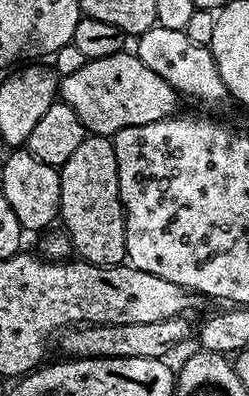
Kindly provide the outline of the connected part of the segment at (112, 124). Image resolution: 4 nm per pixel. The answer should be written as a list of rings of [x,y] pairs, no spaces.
[[[129,51],[87,61],[84,67],[80,67],[80,71],[61,78],[60,97],[72,107],[72,111],[76,111],[76,115],[80,115],[80,123],[84,123],[87,131],[94,135],[113,135],[122,128],[156,123],[158,120],[173,117],[179,112],[178,101],[180,102],[179,93],[164,79],[160,79],[156,71],[144,67],[137,55]]]

